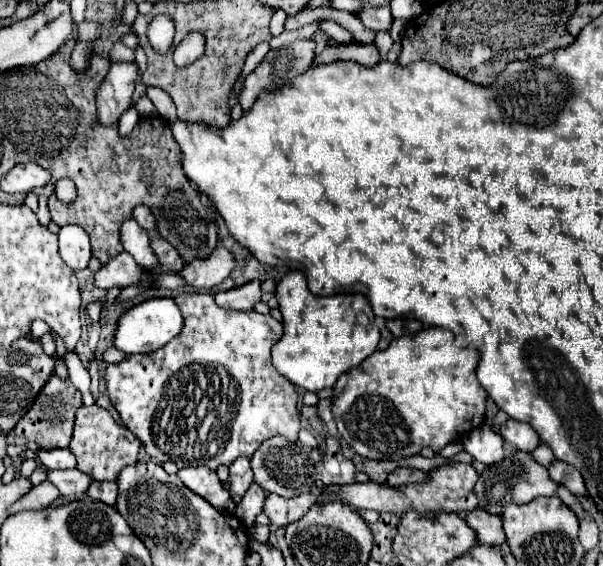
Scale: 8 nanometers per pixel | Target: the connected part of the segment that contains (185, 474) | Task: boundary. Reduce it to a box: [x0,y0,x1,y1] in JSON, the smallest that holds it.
[178,467,236,513]

